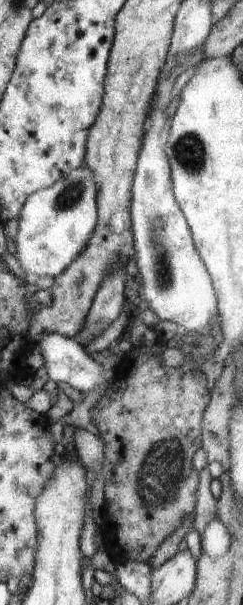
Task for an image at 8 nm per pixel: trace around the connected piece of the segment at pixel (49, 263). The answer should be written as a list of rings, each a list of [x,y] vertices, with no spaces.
[[[85,163],[51,187],[32,193],[19,212],[16,259],[33,283],[40,277],[56,280],[86,248],[97,227],[97,189]]]

